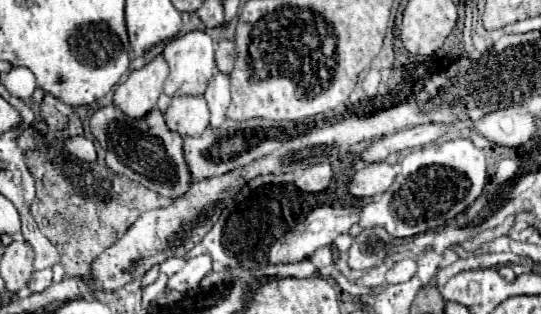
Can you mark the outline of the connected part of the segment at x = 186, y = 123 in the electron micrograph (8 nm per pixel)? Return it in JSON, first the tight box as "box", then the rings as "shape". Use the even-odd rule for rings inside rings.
{"box":[166,96,210,136],"shape":[[[174,96],[166,110],[166,124],[180,136],[200,136],[210,126],[204,96]]]}

